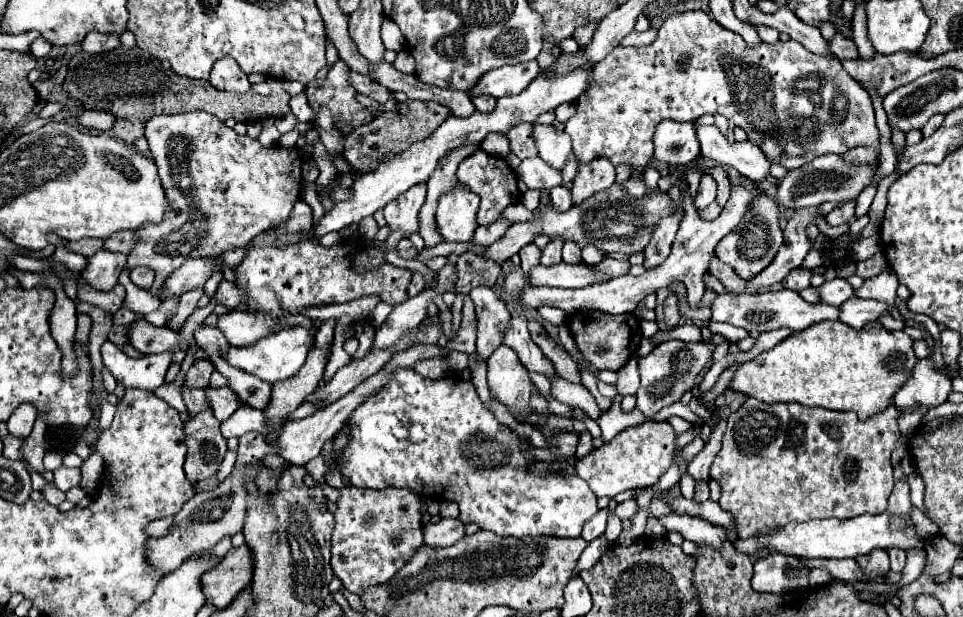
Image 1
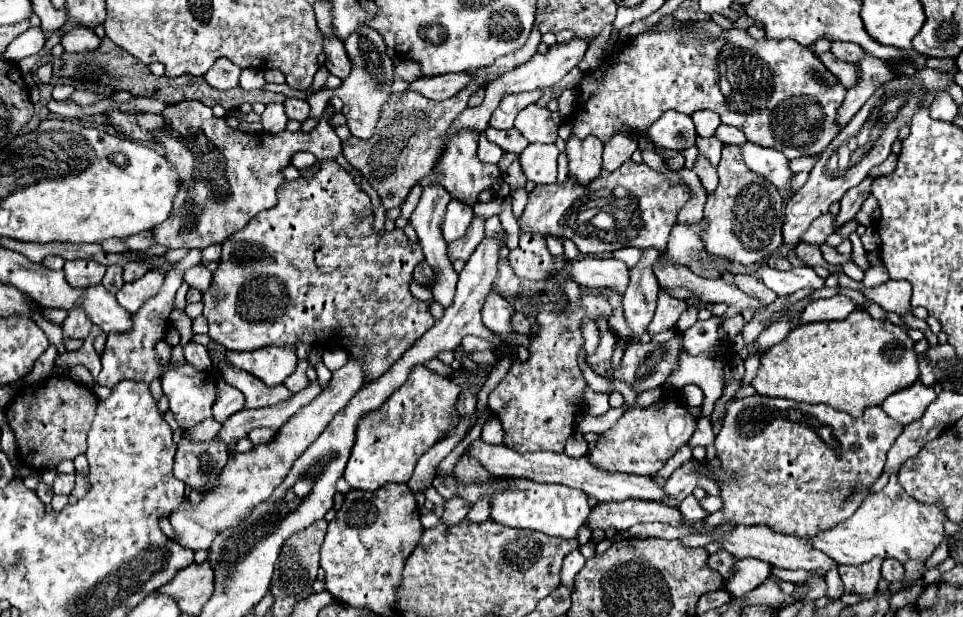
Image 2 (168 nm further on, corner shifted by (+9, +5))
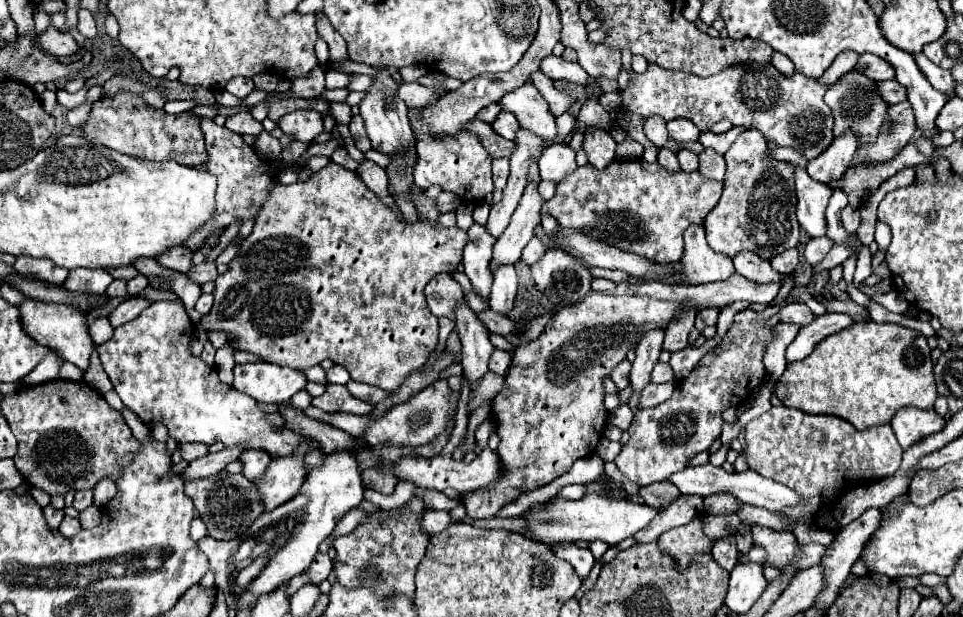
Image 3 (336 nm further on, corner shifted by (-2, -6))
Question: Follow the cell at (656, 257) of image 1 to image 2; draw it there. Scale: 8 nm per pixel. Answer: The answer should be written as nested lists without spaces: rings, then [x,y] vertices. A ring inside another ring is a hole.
[[[646,248],[642,250],[642,260],[634,268],[630,268],[630,284],[624,292],[622,306],[626,322],[634,332],[632,342],[640,340],[642,332],[646,332],[656,310],[660,286],[652,266],[656,264],[658,256],[660,252],[656,248]]]

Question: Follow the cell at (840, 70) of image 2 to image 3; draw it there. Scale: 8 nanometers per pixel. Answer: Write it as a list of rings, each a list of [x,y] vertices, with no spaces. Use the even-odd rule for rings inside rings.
[[[895,79],[893,81],[879,81],[879,93],[889,105],[895,105],[895,103],[901,103],[907,99],[905,87],[901,87],[901,83],[897,83]]]

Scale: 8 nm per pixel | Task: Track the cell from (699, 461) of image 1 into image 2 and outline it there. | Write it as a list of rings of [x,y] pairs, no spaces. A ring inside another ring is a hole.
[[[692,458],[690,462],[682,464],[678,470],[672,472],[672,476],[668,478],[664,492],[668,494],[668,506],[678,506],[686,496],[692,494],[694,488],[704,488],[706,494],[710,496],[718,496],[718,484],[714,484],[714,480],[706,480],[706,476],[694,476],[694,472],[690,472],[690,464],[698,464],[696,458]]]

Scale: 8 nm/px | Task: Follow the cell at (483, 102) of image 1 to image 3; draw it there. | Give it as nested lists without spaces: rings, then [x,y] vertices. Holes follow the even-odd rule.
[[[493,103],[493,105],[487,105],[487,107],[483,107],[479,113],[477,113],[477,117],[481,119],[481,121],[485,121],[485,123],[493,123],[495,121],[495,117],[499,115],[499,105],[497,103]]]

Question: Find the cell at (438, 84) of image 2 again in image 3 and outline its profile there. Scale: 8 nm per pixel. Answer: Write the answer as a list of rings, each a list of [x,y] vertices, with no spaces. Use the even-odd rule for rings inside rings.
[[[419,83],[399,85],[397,97],[403,99],[407,103],[407,107],[417,107],[417,109],[423,109],[429,101],[439,99],[439,95],[431,87],[425,87],[425,85],[419,85]]]

